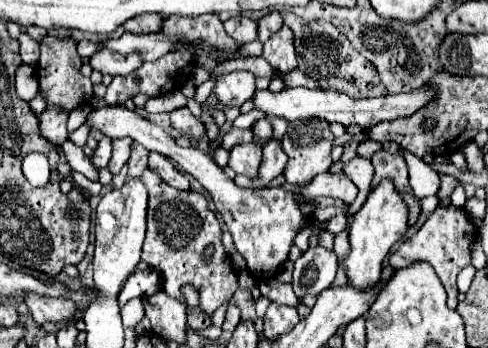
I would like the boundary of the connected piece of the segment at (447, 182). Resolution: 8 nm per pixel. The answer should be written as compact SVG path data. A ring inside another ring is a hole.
M440 174L440 190L438 190L438 200L442 202L444 198L450 198L452 196L452 190L458 186L460 182L450 176L450 174Z

